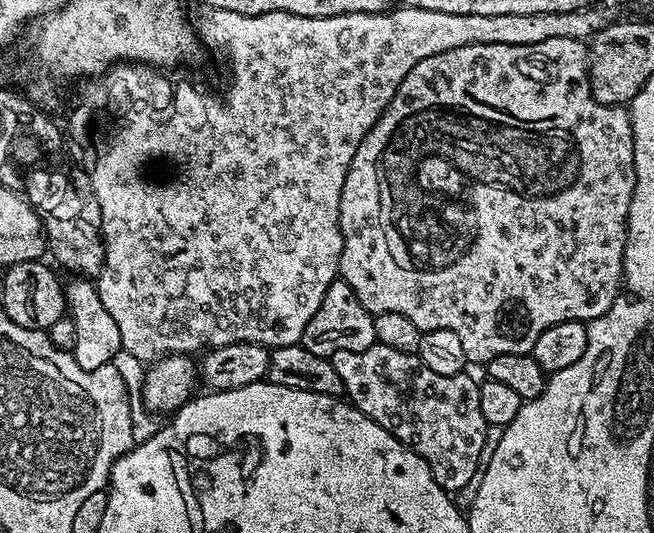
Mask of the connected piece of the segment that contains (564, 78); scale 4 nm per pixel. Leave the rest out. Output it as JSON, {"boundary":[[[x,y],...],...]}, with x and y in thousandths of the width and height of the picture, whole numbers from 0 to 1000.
{"boundary":[[[873,68],[847,69],[838,77],[823,79],[810,84],[771,84],[771,83],[713,83],[690,90],[680,98],[670,98],[654,109],[645,109],[615,146],[615,154],[607,158],[606,173],[599,178],[599,188],[589,199],[587,210],[575,225],[575,233],[550,263],[538,298],[532,306],[532,323],[526,328],[526,347],[520,356],[520,394],[517,422],[523,447],[521,469],[517,490],[518,523],[529,535],[531,546],[561,585],[601,585],[602,589],[621,589],[633,612],[639,612],[647,621],[657,619],[694,619],[700,627],[700,642],[706,642],[711,677],[722,675],[734,687],[745,685],[749,672],[761,664],[792,664],[794,668],[809,666],[815,647],[836,615],[849,608],[867,608],[870,604],[898,604],[913,600],[917,595],[919,580],[927,567],[934,565],[943,553],[945,542],[951,533],[951,467],[957,441],[957,392],[966,366],[968,332],[963,328],[963,302],[966,298],[966,242],[963,238],[963,218],[953,201],[930,201],[917,197],[907,180],[902,163],[902,135],[893,126],[901,126],[902,98],[893,90]]]}

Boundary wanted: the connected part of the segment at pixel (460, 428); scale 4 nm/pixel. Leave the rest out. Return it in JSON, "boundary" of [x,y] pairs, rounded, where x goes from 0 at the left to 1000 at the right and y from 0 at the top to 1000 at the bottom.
{"boundary":[[[572,644],[560,657],[517,657],[505,674],[511,694],[517,694],[517,709],[523,709],[523,724],[526,726],[526,743],[531,756],[546,765],[552,777],[570,788],[578,799],[584,799],[584,807],[590,807],[598,814],[610,833],[619,833],[627,846],[639,852],[651,867],[651,874],[657,874],[657,882],[664,889],[664,904],[670,904],[670,912],[676,912],[680,923],[687,927],[697,927],[702,916],[709,916],[716,906],[719,906],[717,910],[723,906],[725,895],[735,876],[737,857],[742,854],[740,816],[749,811],[748,795],[737,784],[737,769],[731,769],[731,732],[734,730],[734,720],[729,715],[722,715],[719,707],[709,705],[711,702],[688,705],[664,702],[664,694],[657,694],[657,687],[651,687],[644,679],[641,666],[616,660],[615,657],[602,657],[602,649],[590,649],[589,645]]]}

